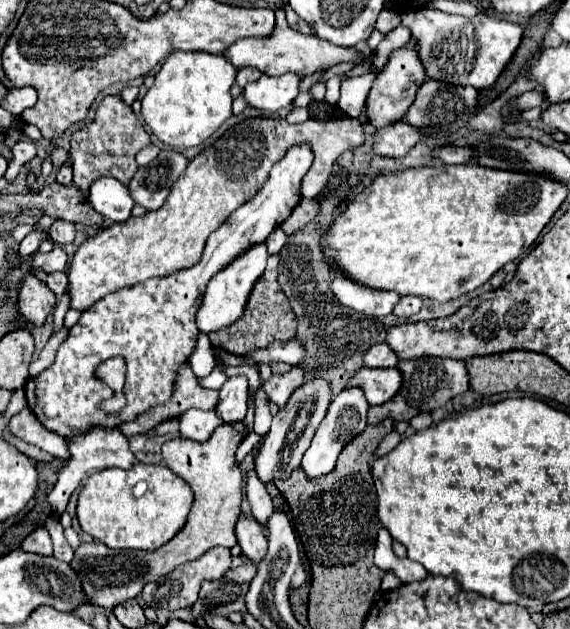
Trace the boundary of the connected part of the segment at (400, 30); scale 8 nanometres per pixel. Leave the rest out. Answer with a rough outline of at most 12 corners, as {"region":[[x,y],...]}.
{"region":[[403,25],[395,27],[375,49],[373,67],[383,69],[389,55],[411,39]]}

